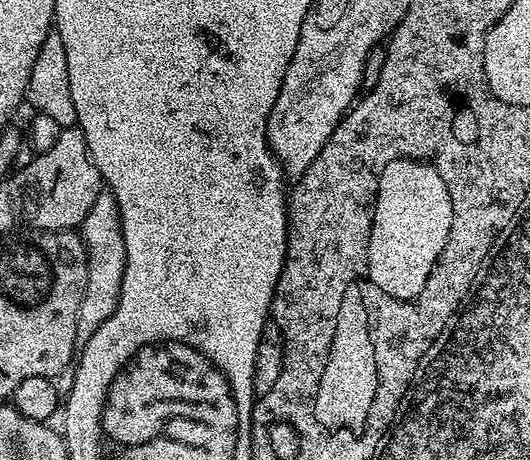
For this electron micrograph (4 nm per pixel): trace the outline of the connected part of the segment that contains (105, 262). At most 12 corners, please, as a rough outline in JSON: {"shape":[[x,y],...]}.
{"shape":[[101,190],[80,233],[86,295],[78,340],[114,314],[124,276],[122,217]]}

